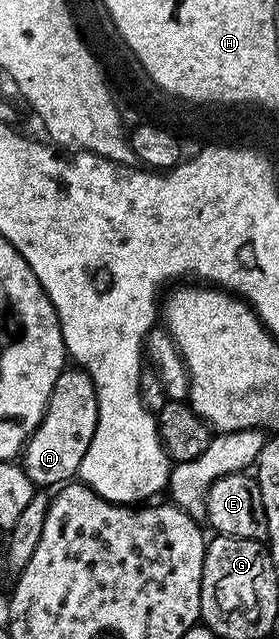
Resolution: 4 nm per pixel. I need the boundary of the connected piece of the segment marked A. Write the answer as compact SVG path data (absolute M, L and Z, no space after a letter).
M80 369L62 371L61 376L57 378L51 389L51 397L47 401L47 409L43 413L39 425L31 433L28 441L25 442L23 466L31 482L41 489L53 489L58 485L70 482L76 476L79 465L83 461L83 453L87 453L87 445L91 445L91 437L95 437L96 424L97 398L91 377L86 371Z

